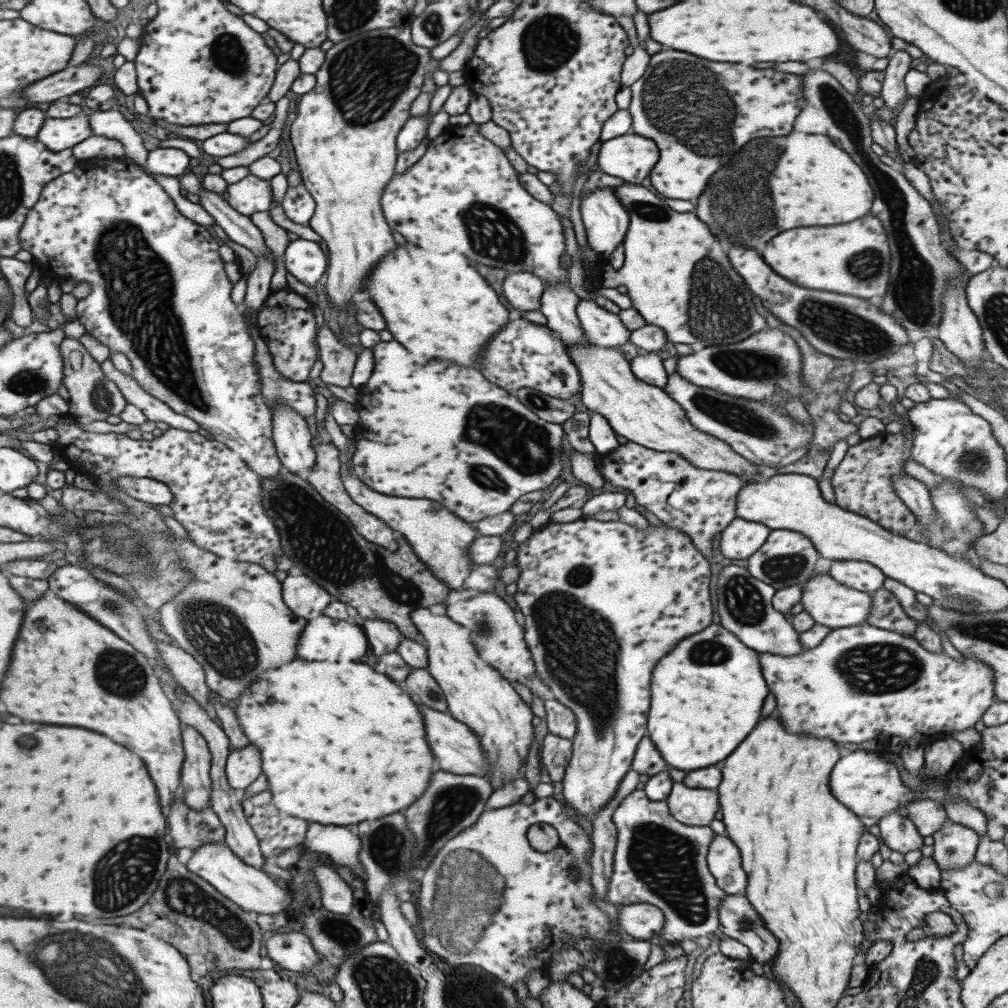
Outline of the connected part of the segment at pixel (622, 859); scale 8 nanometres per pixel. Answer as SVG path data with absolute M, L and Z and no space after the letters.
M633 790L623 797L617 808L611 812L615 825L616 844L612 857L612 874L607 884L605 901L611 905L631 905L646 903L659 908L664 913L663 930L654 942L675 943L685 938L696 938L719 932L719 906L726 893L718 888L715 878L709 872L706 857L714 840L714 832L709 826L686 825L673 819L666 800L651 801L642 790Z

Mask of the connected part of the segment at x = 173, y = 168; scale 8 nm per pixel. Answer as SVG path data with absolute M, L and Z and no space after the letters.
M156 147L147 151L145 170L149 174L161 174L161 176L181 176L188 171L188 157L185 152L172 147Z

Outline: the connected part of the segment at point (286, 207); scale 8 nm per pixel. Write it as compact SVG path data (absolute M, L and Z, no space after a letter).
M297 184L293 188L286 188L284 197L279 203L285 216L295 224L307 225L313 214L315 203L307 192L304 184Z

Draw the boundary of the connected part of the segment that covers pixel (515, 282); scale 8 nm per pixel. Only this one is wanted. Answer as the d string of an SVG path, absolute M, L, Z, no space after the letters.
M529 271L510 272L501 282L503 298L519 312L539 311L543 289L543 281Z

